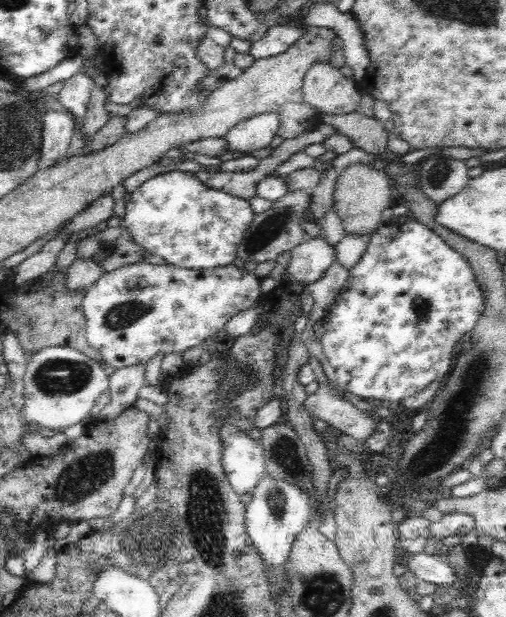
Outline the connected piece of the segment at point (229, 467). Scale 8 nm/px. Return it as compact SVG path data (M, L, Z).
M223 423L219 427L221 467L233 492L238 497L246 496L266 475L263 448L249 434L237 426Z

